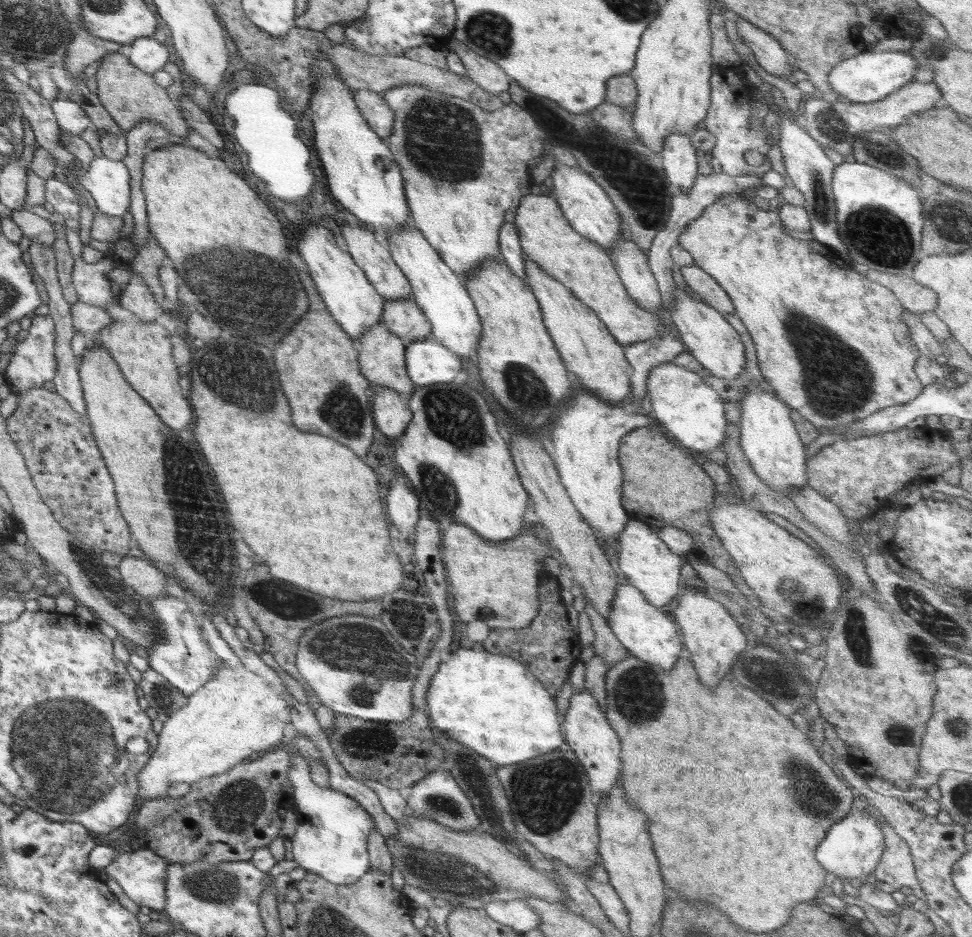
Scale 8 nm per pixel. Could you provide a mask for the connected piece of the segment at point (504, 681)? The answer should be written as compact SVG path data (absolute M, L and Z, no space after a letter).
M472 648L456 650L450 656L450 660L440 664L440 670L434 674L426 694L426 702L428 702L426 706L428 716L432 718L436 728L440 728L452 740L472 748L480 756L500 766L530 760L534 756L561 748L565 743L555 698L550 696L545 686L526 669L524 664L510 656L476 652Z

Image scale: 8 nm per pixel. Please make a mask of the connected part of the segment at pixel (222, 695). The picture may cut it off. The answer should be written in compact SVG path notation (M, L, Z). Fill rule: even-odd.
M228 667L217 669L213 678L188 697L188 703L177 712L168 715L168 720L163 723L159 736L159 750L136 775L139 797L143 802L166 795L172 782L192 785L198 780L223 774L249 757L256 757L276 748L282 742L284 731L294 727L290 723L292 706L288 706L276 690L280 690L280 687L269 687L265 680L247 669L243 673Z

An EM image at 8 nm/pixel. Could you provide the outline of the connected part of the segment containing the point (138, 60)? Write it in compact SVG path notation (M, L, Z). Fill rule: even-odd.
M143 36L137 38L130 44L124 52L136 68L143 69L144 72L154 74L162 70L171 49L167 48L163 42L159 42L157 36Z

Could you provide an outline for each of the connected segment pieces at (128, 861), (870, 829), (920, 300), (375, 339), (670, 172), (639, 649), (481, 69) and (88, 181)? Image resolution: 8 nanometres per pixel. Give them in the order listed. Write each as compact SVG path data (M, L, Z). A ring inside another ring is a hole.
M133 845L132 850L123 854L116 854L104 870L108 877L115 878L128 895L139 906L148 906L152 910L162 912L167 902L167 879L169 862L152 849L139 848Z
M859 810L858 816L849 815L834 824L815 852L816 860L827 870L833 872L842 882L858 883L876 868L884 852L884 835L879 821L864 811Z
M868 270L868 278L890 288L902 302L902 307L909 312L921 315L936 308L936 292L918 284L910 274L892 276L890 273Z
M381 322L373 324L362 336L356 340L359 349L358 362L362 374L374 386L385 386L407 397L414 392L416 384L408 378L405 367L405 350L407 343L396 333L389 331Z
M674 133L665 138L662 152L660 153L663 170L666 174L668 184L673 188L674 192L686 194L698 176L698 160L697 149L692 146L688 135Z
M621 584L616 587L614 600L611 602L611 611L607 616L607 623L611 632L626 648L630 656L640 658L648 664L658 668L670 668L678 662L685 653L683 634L677 634L676 626L670 621L659 607L652 606L639 588L633 584Z
M451 38L450 51L456 52L465 66L466 74L472 82L481 86L486 92L499 94L509 89L510 77L494 62L472 52L462 41Z
M95 157L76 184L108 216L123 217L131 208L131 174L121 161Z

